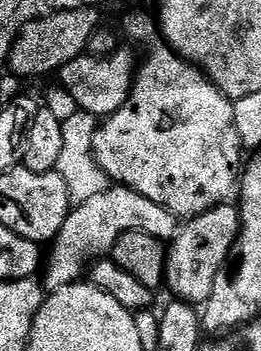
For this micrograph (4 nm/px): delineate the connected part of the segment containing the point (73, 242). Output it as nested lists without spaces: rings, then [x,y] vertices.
[[[122,185],[108,186],[106,191],[97,193],[97,197],[89,197],[78,204],[61,225],[61,233],[50,244],[45,255],[45,287],[48,292],[61,289],[70,283],[80,282],[88,274],[92,263],[110,256],[115,250],[115,242],[130,231],[144,231],[160,241],[175,238],[181,226],[180,216],[174,215],[165,205],[157,205],[157,201],[149,201],[149,197],[141,197],[133,189]]]

